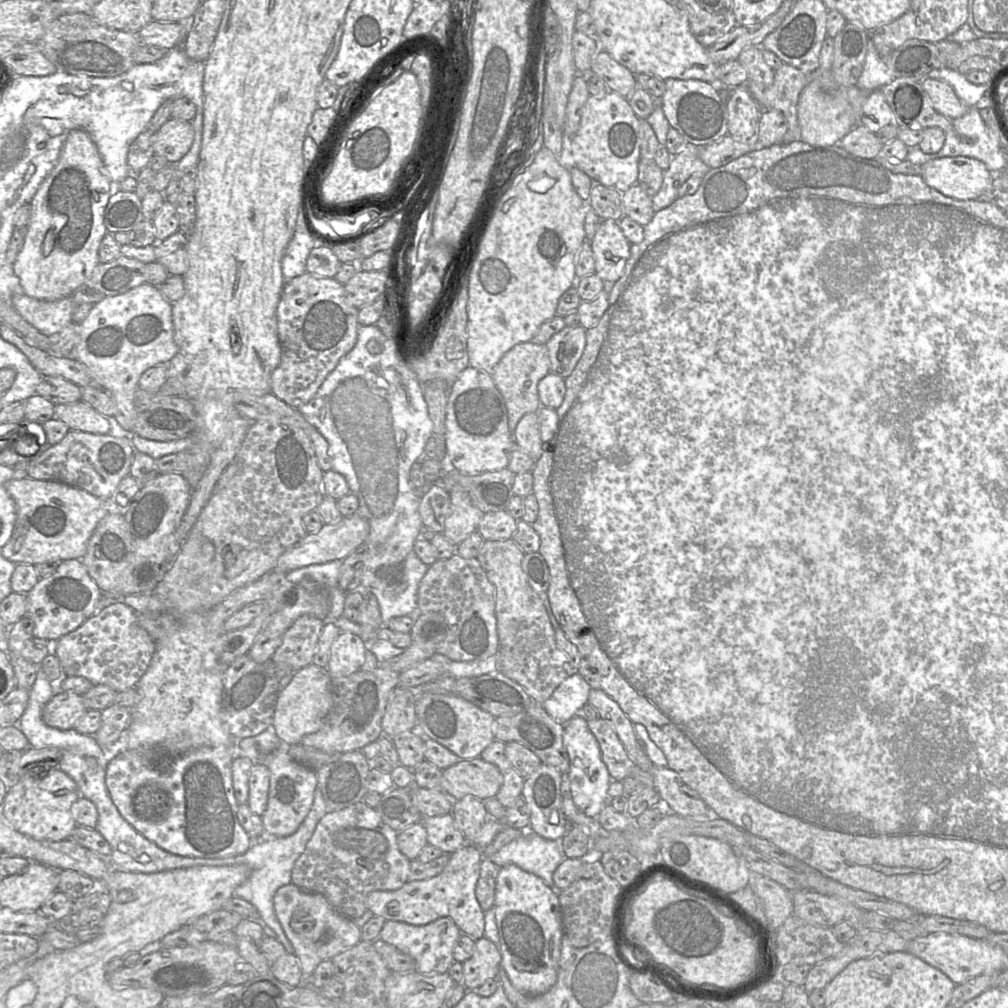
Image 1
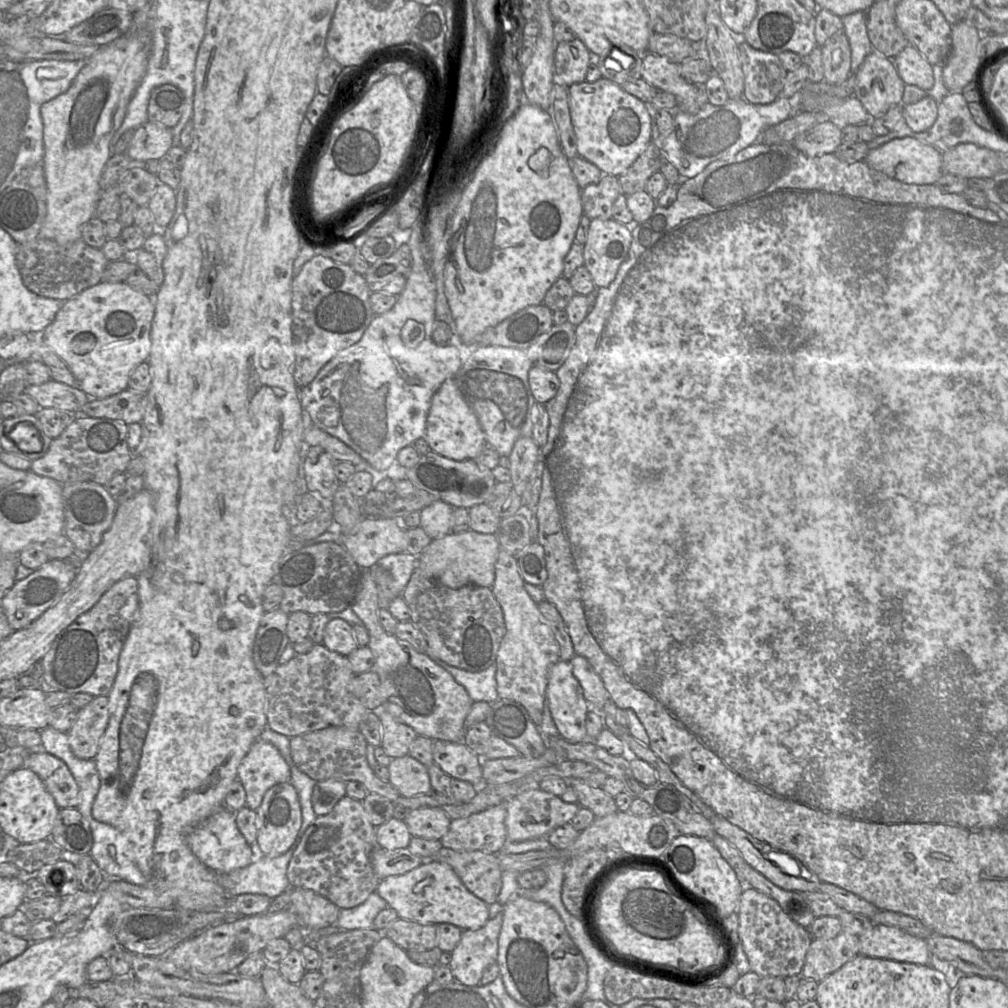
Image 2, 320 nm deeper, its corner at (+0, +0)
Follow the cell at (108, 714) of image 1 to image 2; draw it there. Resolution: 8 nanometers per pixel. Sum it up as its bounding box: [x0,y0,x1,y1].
[68,695,109,759]

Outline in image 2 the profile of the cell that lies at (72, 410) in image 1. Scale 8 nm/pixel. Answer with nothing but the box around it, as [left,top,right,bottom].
[24,379,90,413]

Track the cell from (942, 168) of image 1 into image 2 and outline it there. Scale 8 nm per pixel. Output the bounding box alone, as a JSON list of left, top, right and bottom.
[864,137,943,185]

